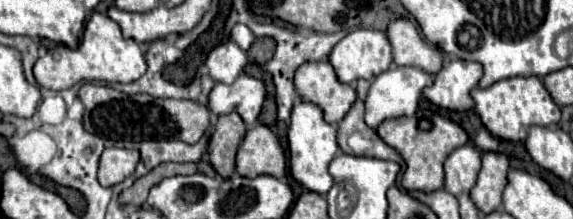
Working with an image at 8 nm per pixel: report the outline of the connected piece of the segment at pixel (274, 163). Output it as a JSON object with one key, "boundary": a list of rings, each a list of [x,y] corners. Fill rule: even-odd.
{"boundary":[[[262,123],[248,129],[236,155],[236,171],[242,177],[272,175],[282,179],[286,173],[286,157],[278,137]]]}

